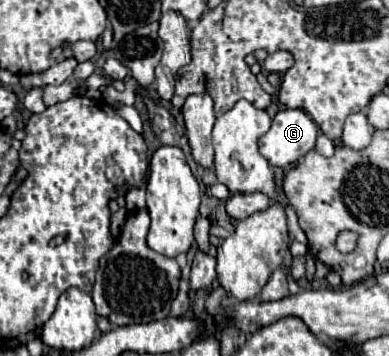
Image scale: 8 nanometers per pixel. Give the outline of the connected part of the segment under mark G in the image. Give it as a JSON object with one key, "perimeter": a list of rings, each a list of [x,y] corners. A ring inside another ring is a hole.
{"perimeter":[[[283,109],[275,115],[271,129],[259,139],[261,155],[273,167],[297,163],[315,147],[317,125],[301,109]]]}

